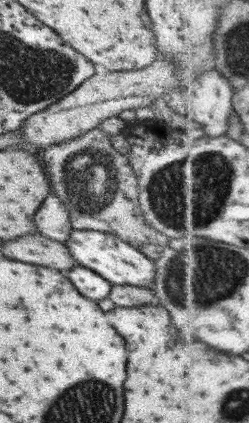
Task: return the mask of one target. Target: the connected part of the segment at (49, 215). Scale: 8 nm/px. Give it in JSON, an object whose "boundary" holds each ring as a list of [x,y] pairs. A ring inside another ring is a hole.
{"boundary":[[[56,195],[46,197],[38,213],[34,215],[34,223],[38,227],[38,233],[54,241],[60,241],[60,243],[65,243],[73,230],[70,219],[68,219],[68,211]]]}

